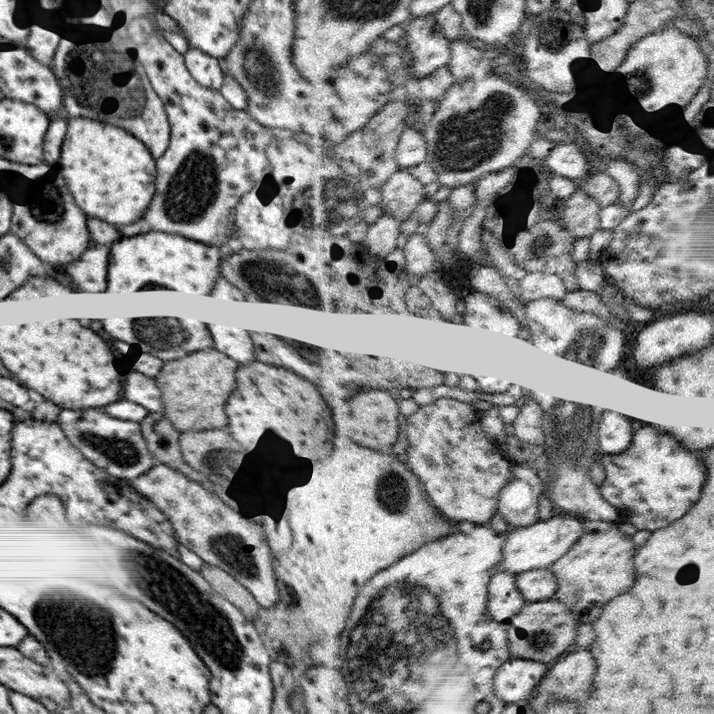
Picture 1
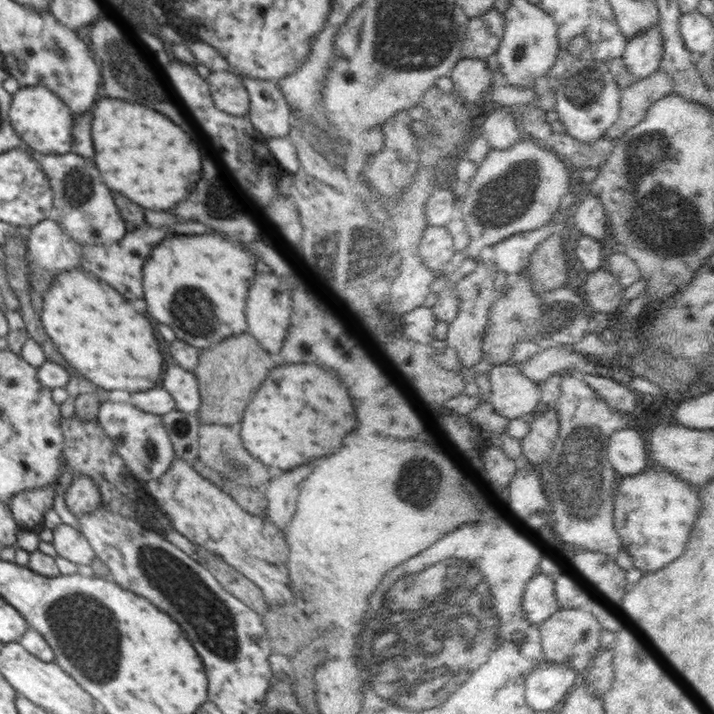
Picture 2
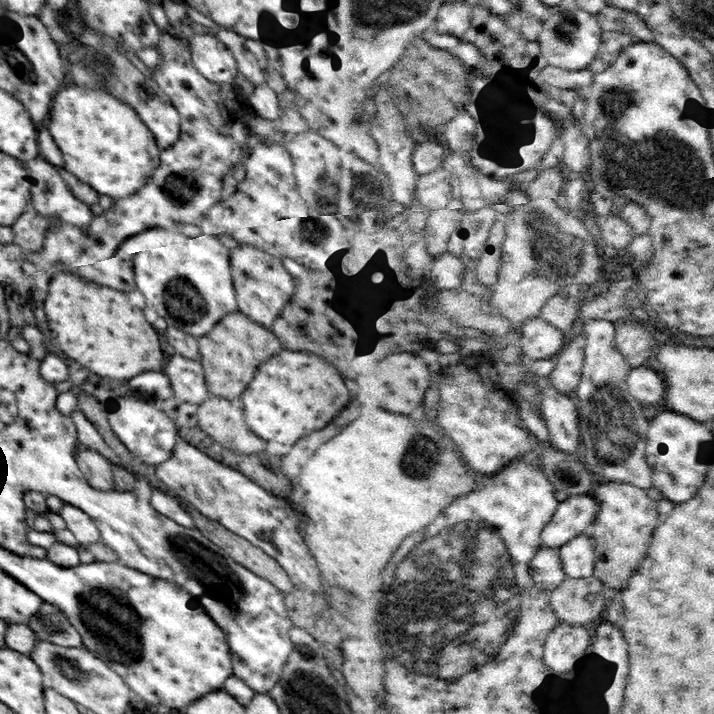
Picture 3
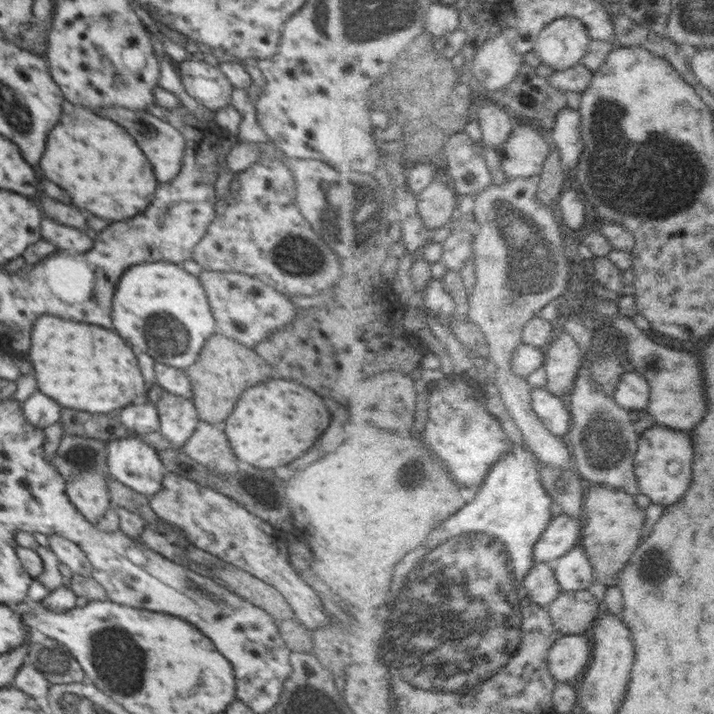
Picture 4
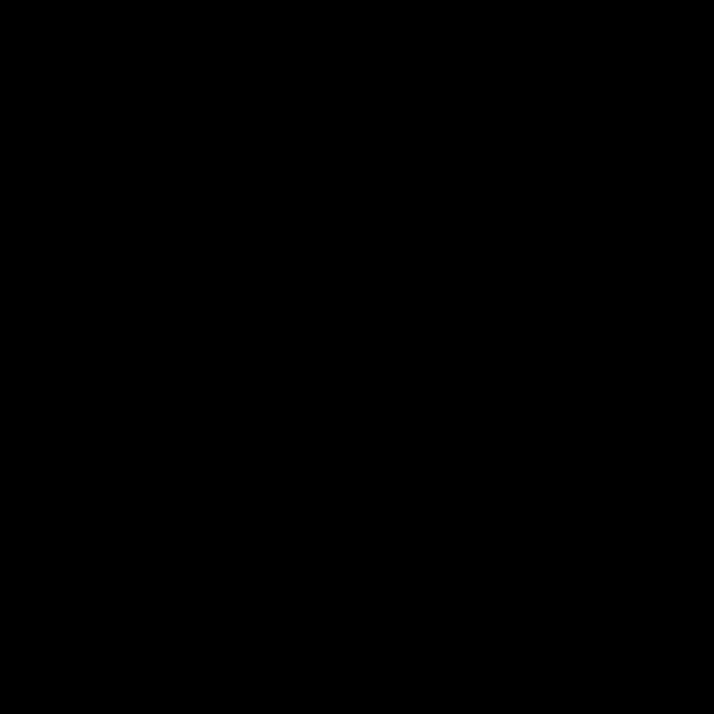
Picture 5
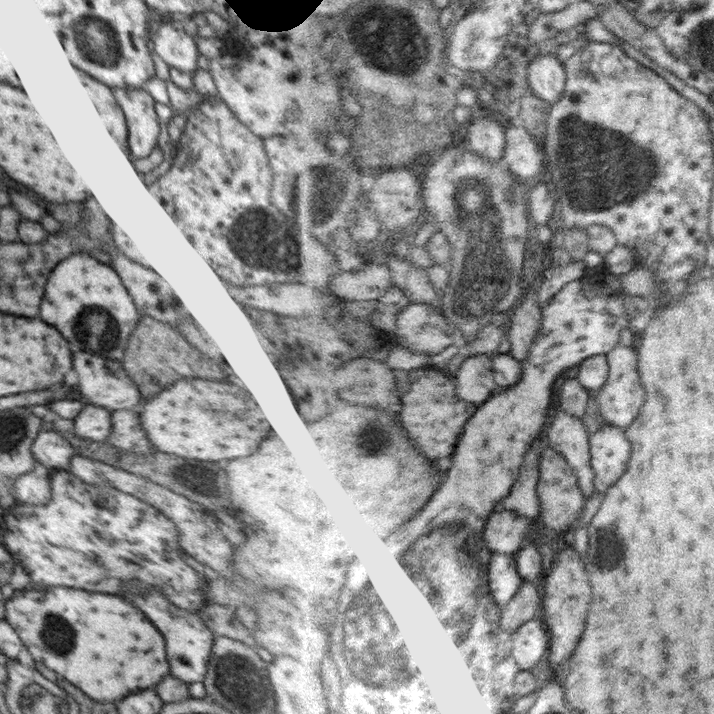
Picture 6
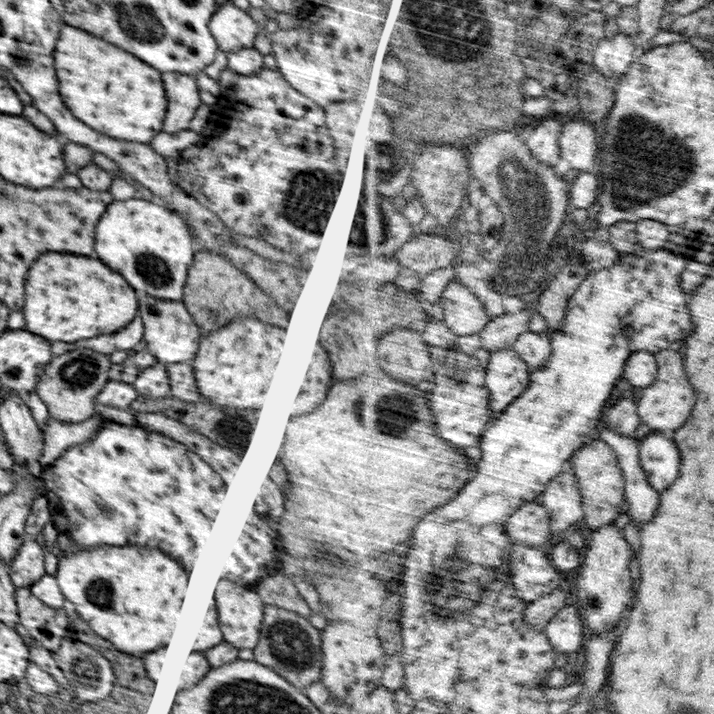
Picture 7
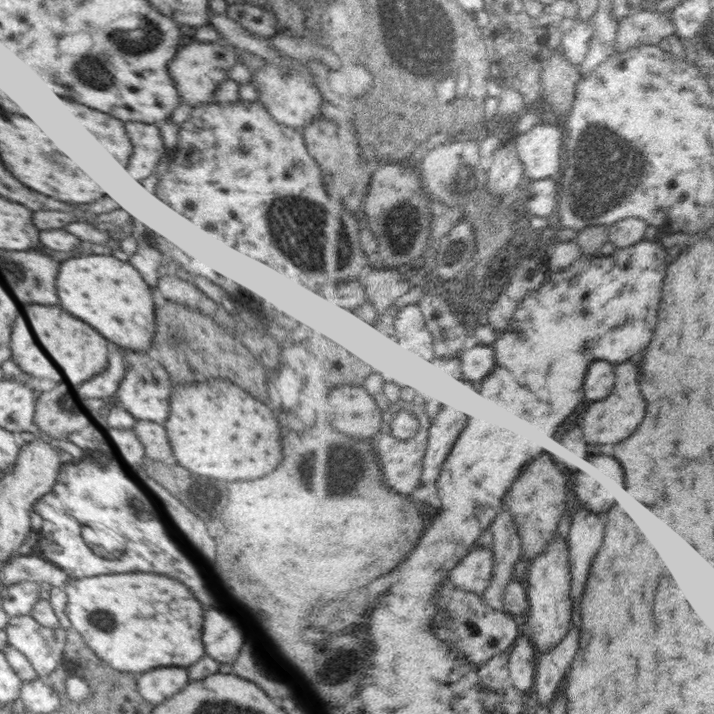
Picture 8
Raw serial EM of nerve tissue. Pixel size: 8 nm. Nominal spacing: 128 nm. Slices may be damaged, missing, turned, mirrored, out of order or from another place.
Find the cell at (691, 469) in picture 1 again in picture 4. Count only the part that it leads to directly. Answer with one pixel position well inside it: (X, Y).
(665, 465)

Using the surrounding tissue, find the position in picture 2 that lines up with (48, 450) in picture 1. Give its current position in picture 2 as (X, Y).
(89, 442)

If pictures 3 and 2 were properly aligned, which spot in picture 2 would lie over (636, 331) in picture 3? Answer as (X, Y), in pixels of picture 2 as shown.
(612, 393)

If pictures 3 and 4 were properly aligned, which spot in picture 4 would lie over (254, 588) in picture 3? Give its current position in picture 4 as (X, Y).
(254, 616)

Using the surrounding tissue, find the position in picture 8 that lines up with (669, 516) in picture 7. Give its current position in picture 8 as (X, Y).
(607, 541)

